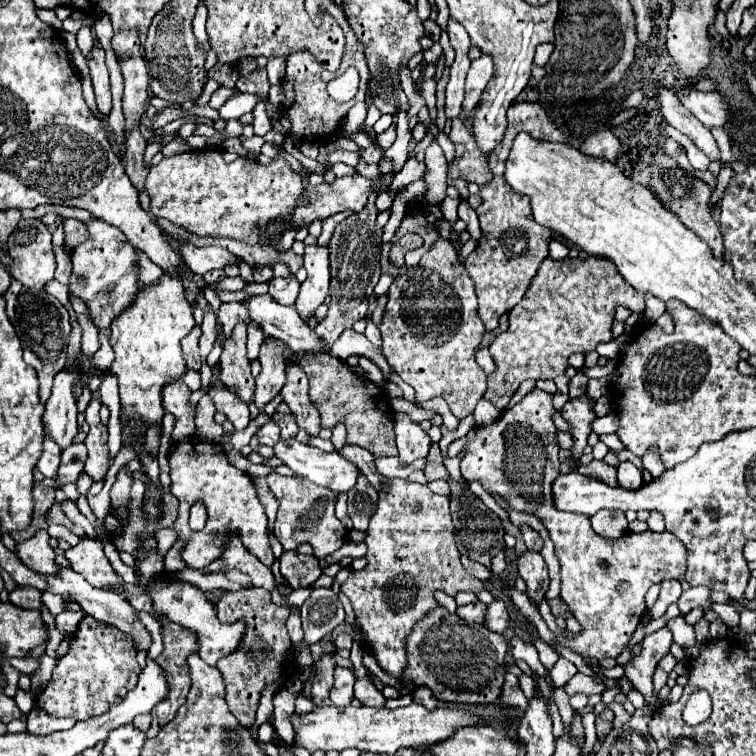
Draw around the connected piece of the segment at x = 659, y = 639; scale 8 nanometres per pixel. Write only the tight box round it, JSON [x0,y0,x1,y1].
[625,627,673,703]

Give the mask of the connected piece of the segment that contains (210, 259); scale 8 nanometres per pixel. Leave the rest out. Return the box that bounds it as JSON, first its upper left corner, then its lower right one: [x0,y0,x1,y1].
[181,243,243,275]

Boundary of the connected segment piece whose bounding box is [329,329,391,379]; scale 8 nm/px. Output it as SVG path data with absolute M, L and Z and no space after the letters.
M345 329L345 331L343 331L343 335L329 347L329 355L337 357L337 359L343 359L343 361L345 361L349 355L363 355L363 357L371 359L377 367L383 369L385 379L387 379L387 375L389 375L389 371L391 371L391 365L385 361L383 353L381 353L377 347L373 347L371 341L369 341L363 333L357 333L357 331L353 331L353 329Z

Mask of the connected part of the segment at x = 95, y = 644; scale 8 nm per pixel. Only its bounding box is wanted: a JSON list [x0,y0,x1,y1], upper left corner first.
[37,615,141,721]

